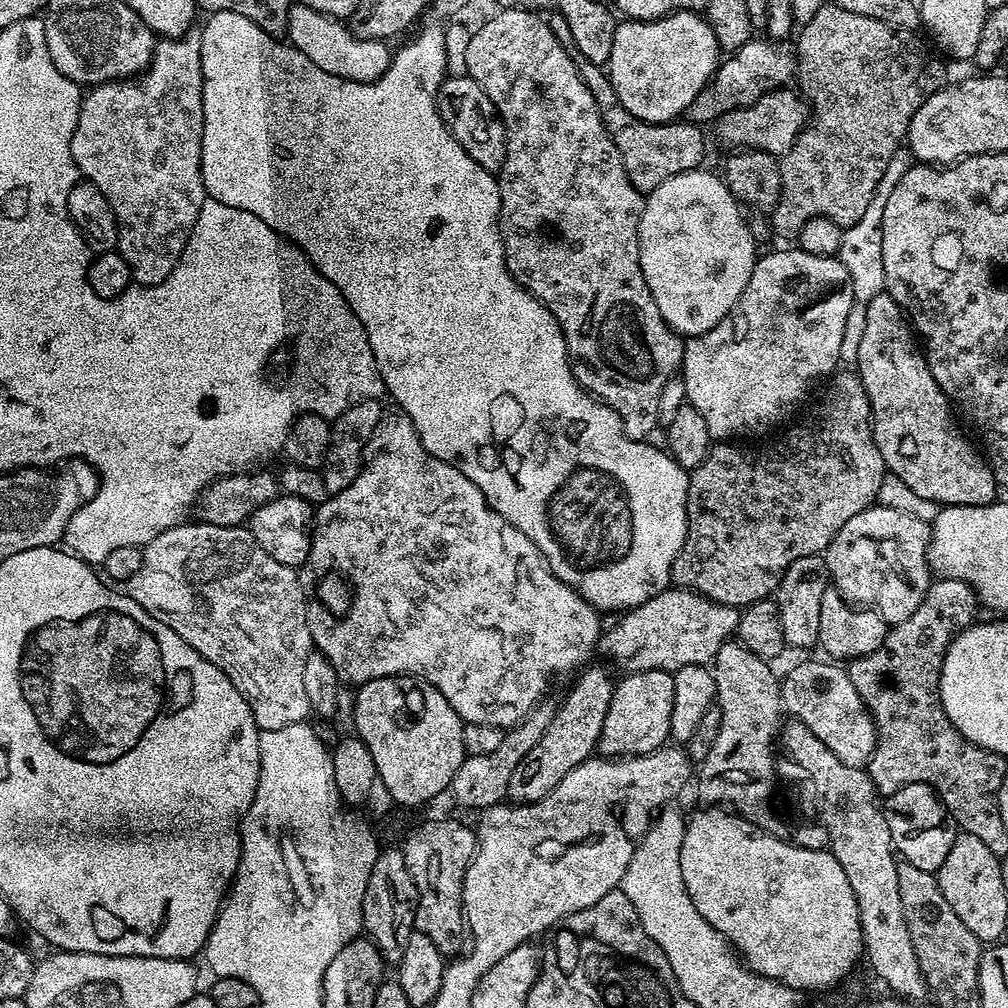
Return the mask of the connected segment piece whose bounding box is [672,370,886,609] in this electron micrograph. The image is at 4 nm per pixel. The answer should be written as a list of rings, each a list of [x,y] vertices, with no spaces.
[[[852,370],[837,371],[827,384],[828,389],[821,394],[820,401],[801,418],[800,424],[794,425],[781,440],[774,441],[769,448],[739,448],[739,443],[736,442],[716,442],[709,448],[702,463],[697,468],[691,469],[686,498],[688,511],[686,542],[672,567],[672,584],[675,587],[689,588],[690,591],[698,592],[714,602],[738,609],[743,609],[759,600],[769,599],[775,593],[778,582],[782,582],[782,574],[786,574],[790,562],[798,558],[821,555],[834,538],[834,534],[838,534],[838,530],[842,530],[842,526],[846,526],[846,522],[850,522],[854,514],[862,514],[862,510],[876,504],[876,495],[884,481],[886,469],[882,454],[872,437],[872,407],[866,390],[862,386],[859,375]]]

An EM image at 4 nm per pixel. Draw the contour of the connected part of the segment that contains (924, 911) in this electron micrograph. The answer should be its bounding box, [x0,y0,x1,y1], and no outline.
[896,860,982,996]

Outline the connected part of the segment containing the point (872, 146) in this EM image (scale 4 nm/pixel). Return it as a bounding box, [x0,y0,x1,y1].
[770,2,949,241]

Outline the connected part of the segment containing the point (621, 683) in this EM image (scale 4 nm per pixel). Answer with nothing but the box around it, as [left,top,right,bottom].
[599,670,674,758]

